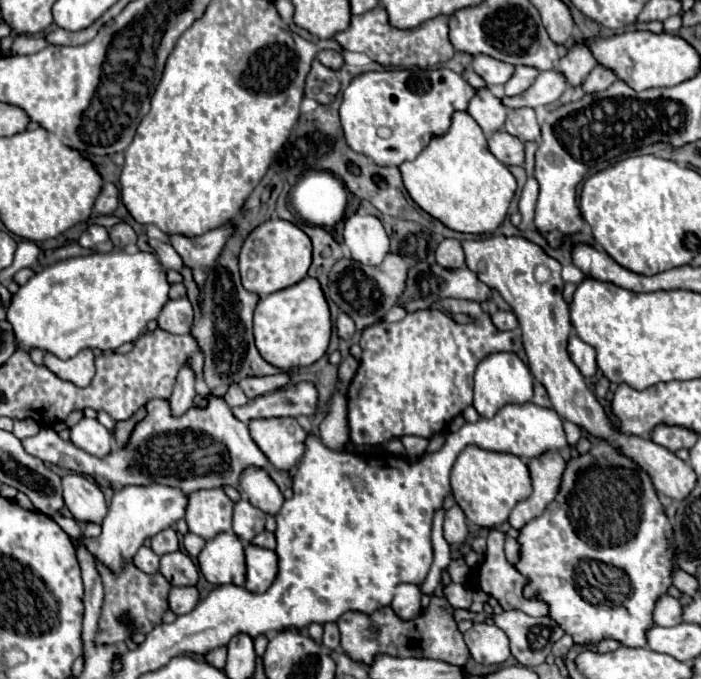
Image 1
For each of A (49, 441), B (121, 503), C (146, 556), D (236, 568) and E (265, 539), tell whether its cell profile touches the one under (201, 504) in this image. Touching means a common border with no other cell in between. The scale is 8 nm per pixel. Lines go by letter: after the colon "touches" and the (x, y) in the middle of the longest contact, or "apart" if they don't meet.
A: touches (204, 488)
B: touches (187, 505)
C: apart
D: touches (218, 534)
E: apart

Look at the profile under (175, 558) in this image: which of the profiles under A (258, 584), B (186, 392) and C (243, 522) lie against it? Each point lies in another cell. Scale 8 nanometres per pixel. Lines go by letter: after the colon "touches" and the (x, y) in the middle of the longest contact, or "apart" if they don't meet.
A: apart
B: apart
C: apart

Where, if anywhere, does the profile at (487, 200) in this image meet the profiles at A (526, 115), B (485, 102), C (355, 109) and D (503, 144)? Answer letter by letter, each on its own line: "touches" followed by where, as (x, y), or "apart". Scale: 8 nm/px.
A: apart
B: touches (477, 123)
C: touches (433, 135)
D: touches (493, 154)

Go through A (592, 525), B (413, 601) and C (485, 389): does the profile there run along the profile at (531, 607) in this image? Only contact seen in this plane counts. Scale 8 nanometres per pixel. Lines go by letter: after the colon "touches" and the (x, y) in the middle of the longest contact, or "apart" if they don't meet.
A: touches (532, 597)
B: apart
C: apart

